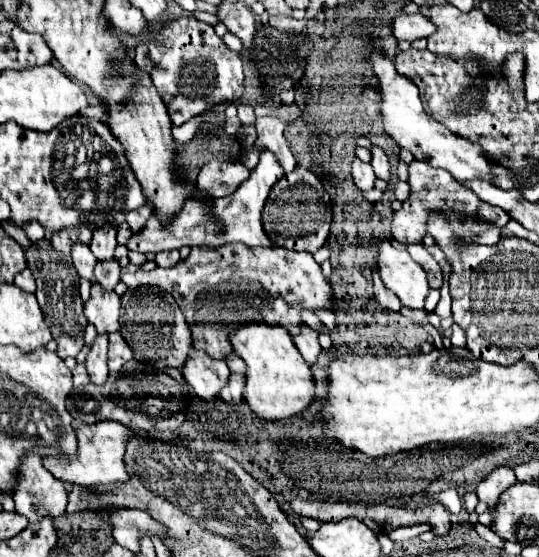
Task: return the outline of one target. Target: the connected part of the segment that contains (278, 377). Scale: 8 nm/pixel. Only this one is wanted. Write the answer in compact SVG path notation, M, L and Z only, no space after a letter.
M248 322L230 336L230 342L234 346L234 352L248 366L244 400L258 418L264 418L268 422L292 418L312 404L316 384L310 366L300 356L286 328L268 326L264 322Z

